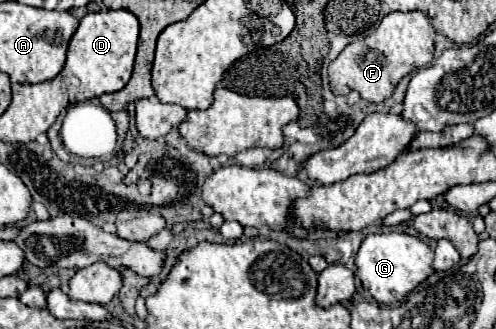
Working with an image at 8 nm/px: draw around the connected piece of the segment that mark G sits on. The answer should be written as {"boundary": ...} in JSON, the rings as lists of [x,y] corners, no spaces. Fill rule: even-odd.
{"boundary":[[[387,232],[387,234],[369,234],[355,256],[357,276],[365,290],[379,304],[397,304],[401,302],[417,284],[421,284],[433,272],[433,250],[427,242],[405,232]]]}

